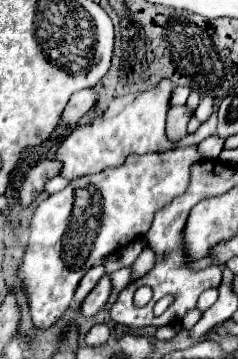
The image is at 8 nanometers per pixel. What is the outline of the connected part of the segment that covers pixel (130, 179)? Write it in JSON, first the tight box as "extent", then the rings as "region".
{"extent":[18,146,200,328],"region":[[[196,146],[142,156],[130,154],[120,168],[106,168],[98,174],[76,178],[64,190],[44,198],[38,204],[30,224],[32,226],[30,240],[18,268],[18,276],[24,280],[26,294],[30,298],[30,314],[36,328],[48,328],[56,324],[58,318],[62,318],[62,314],[72,304],[78,282],[92,266],[100,264],[100,260],[106,258],[110,252],[116,252],[118,248],[146,234],[146,230],[152,224],[154,212],[164,208],[180,192],[184,192],[184,188],[188,188],[188,168],[194,162],[200,162]]]}

